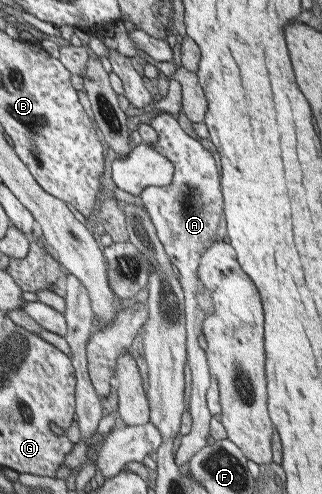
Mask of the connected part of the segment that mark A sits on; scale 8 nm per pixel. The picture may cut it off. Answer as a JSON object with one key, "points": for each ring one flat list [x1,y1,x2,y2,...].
{"points":[[152,112,149,125,155,130,157,139,151,144,157,153,163,154,172,162,174,173,172,183,162,190,148,190,141,197,142,205,148,213,155,233,160,241,169,261,178,269,178,282,184,294,183,311,185,324,185,347,187,347,187,365,191,375,191,391,189,391,189,413,191,413,191,430,178,446,174,454,176,466,188,464,191,457,205,447,209,436,209,420,211,414,205,409,205,394,210,384,211,374,208,371,204,351,197,344,197,337,202,333,204,311,199,307,196,293,204,289,197,277,196,269,200,265,201,256,215,241,217,235,217,221,221,219,221,209,224,204,222,192,219,191,219,173,215,167,215,159,207,153,195,139,185,135,175,119,171,119,167,112]]}

